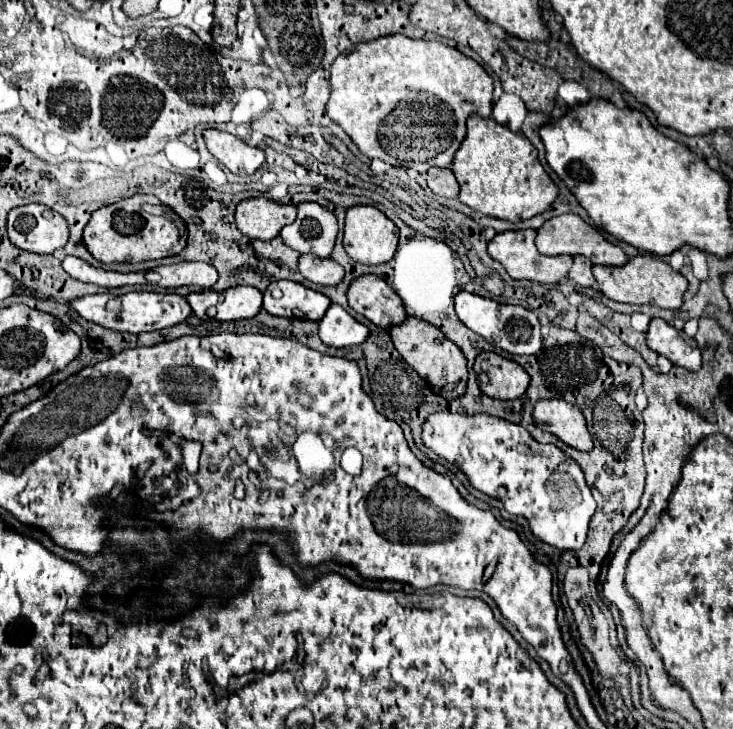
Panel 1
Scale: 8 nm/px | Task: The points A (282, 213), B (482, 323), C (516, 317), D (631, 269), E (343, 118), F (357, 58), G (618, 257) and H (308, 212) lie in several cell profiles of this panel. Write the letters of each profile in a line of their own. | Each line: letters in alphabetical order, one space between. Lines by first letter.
A
B C
D
E F
G
H

